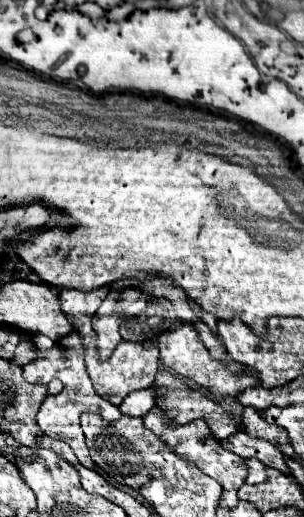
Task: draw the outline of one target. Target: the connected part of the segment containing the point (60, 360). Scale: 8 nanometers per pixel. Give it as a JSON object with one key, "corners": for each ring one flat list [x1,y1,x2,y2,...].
{"corners":[[71,332,59,340,55,340,55,346,51,350,39,350,35,360,25,364,23,366,23,376,27,382,31,384,43,384,43,380,61,380,63,382,63,392,57,394,57,396,49,396,39,412,37,412,37,424,39,428,51,436,51,438,61,438,63,442,67,442,71,446,71,450,75,452,77,460,87,466,87,468,95,468,91,456,87,454,87,446,85,446,85,436,81,432,81,426,79,426,79,416,83,412,96,411,99,415,102,415,104,420,108,422,117,421,121,417,121,412,117,406,113,406,109,400,103,400,95,390,93,390,93,384,91,384,91,378,85,370,85,360,83,360,83,346,81,346,81,338,77,336,77,332]]}

